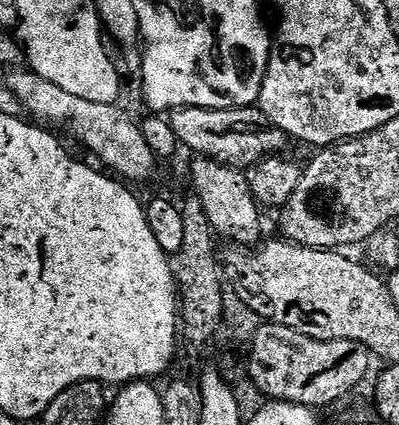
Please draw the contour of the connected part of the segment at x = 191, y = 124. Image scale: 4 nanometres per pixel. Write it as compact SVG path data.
M182 106L179 110L170 111L169 121L180 147L187 149L188 146L192 155L213 158L240 168L257 164L257 160L271 154L286 151L289 144L289 137L284 130L270 122L262 110L250 106L236 110Z

